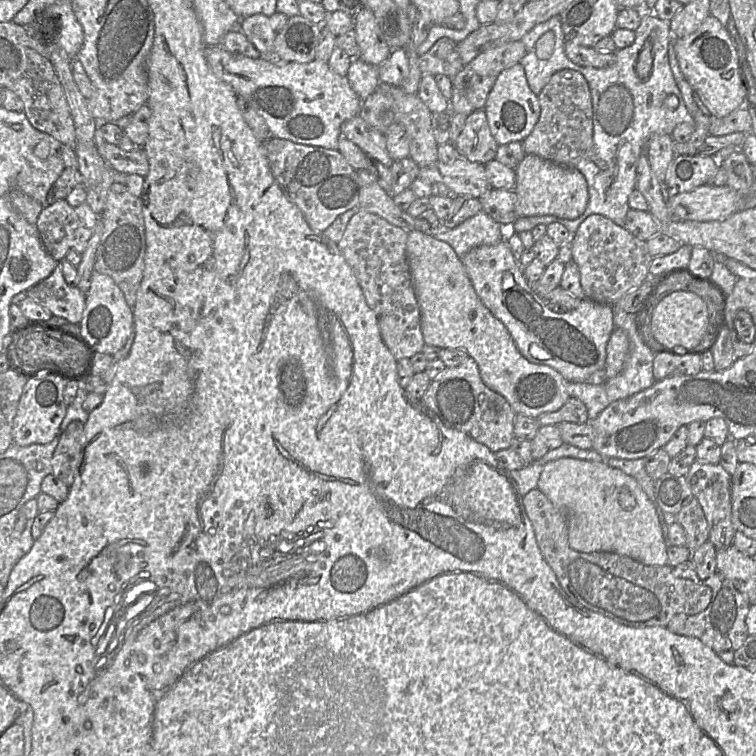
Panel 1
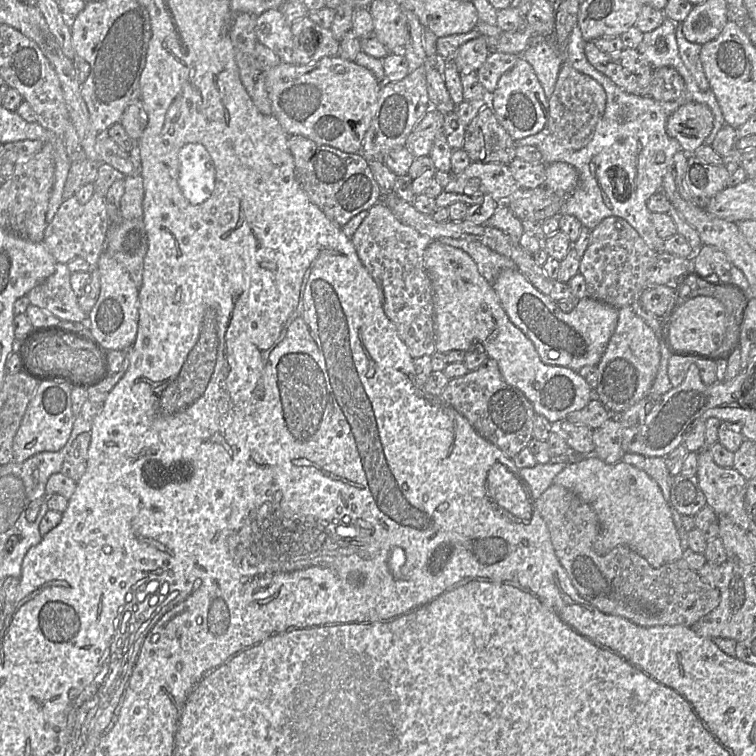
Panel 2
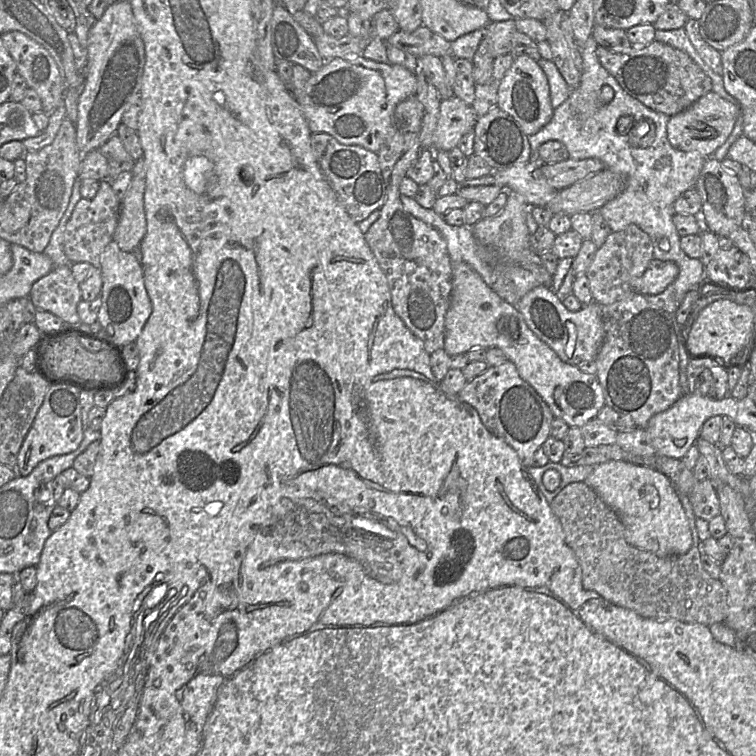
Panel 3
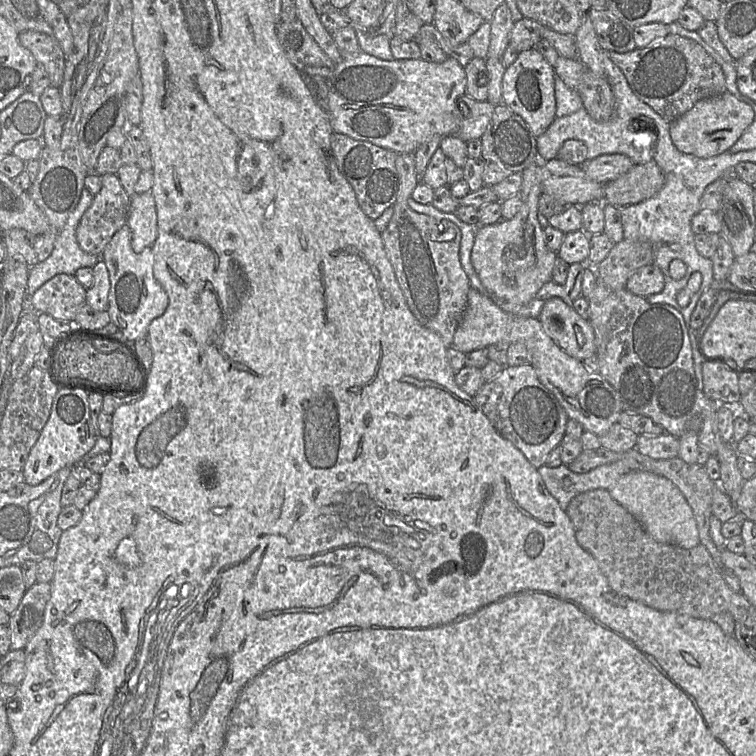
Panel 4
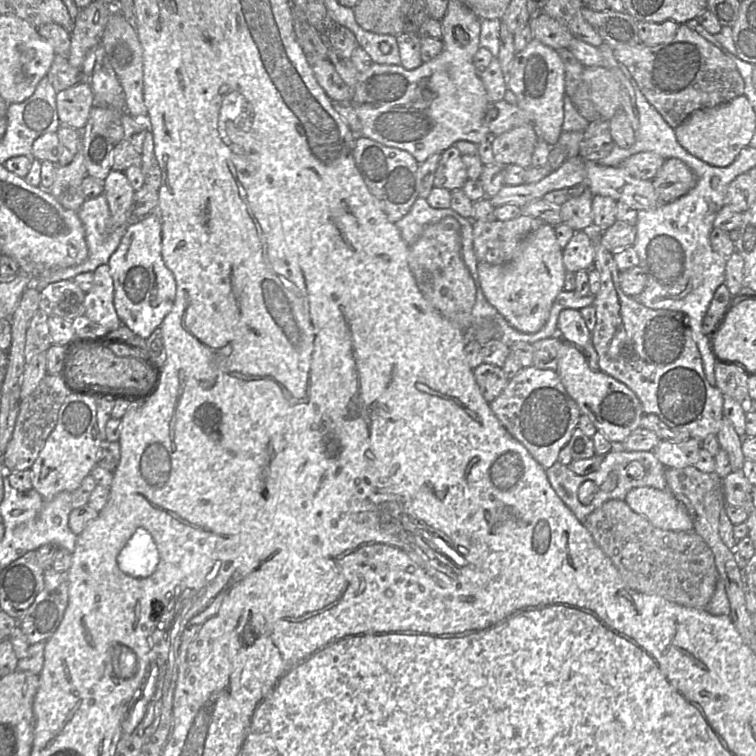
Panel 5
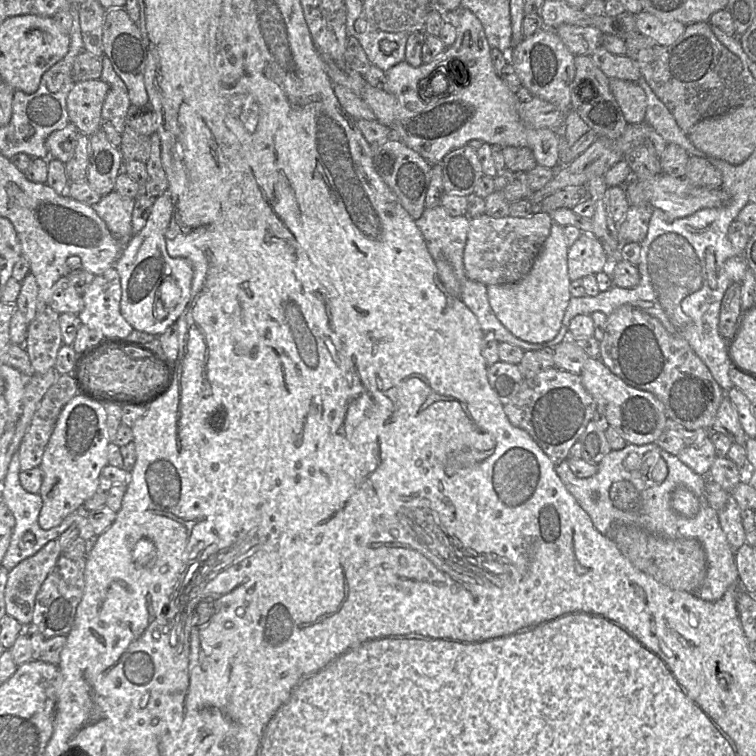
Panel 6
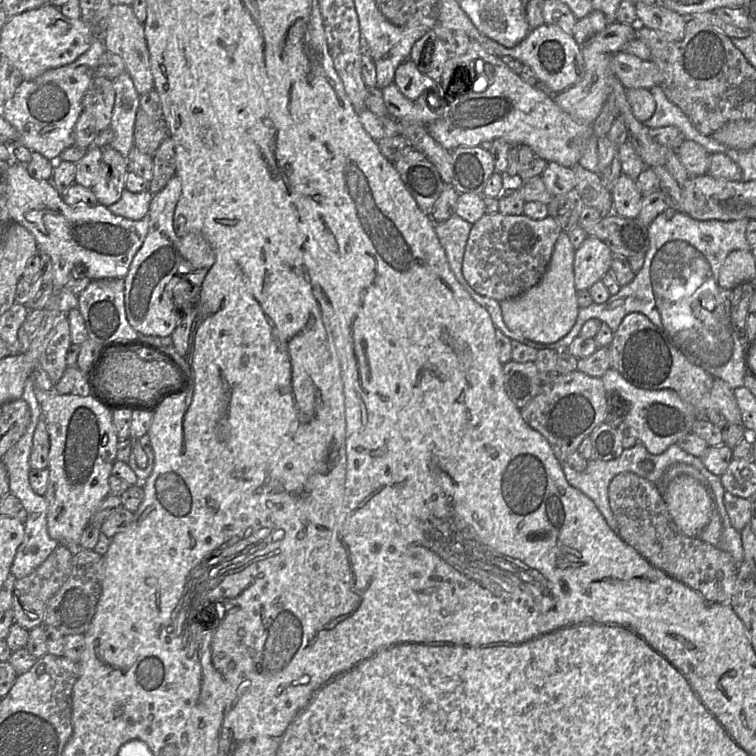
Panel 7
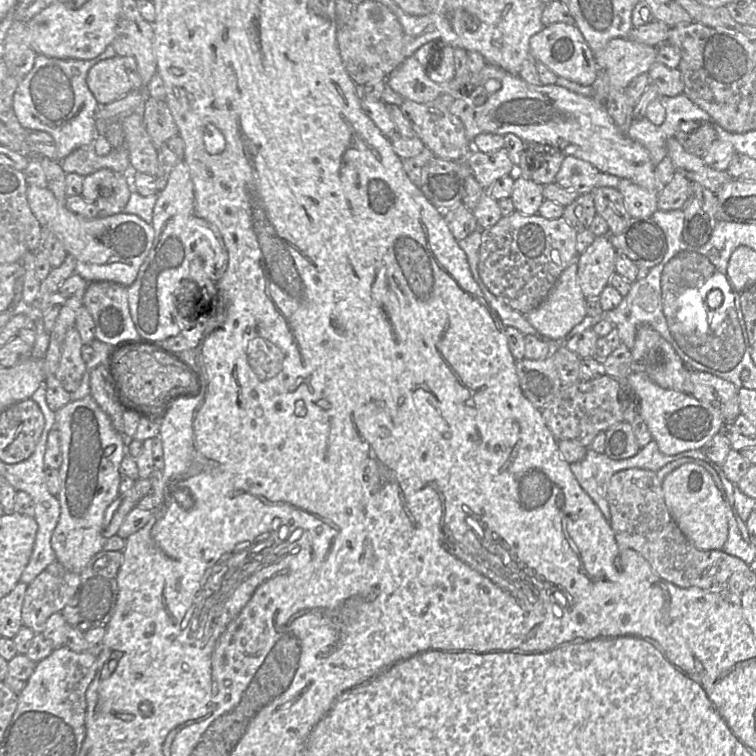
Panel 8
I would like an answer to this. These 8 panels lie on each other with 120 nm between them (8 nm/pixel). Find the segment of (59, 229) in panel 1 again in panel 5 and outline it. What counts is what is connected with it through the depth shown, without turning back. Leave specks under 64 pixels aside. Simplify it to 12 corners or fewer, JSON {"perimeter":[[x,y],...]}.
{"perimeter":[[122,171],[103,182],[107,232],[132,222],[135,190]]}

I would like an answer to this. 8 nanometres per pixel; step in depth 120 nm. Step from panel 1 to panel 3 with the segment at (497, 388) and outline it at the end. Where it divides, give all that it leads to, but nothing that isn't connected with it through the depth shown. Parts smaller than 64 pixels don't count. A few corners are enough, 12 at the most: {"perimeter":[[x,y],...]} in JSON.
{"perimeter":[[452,262],[443,350],[499,348],[554,418],[606,405],[470,265]]}

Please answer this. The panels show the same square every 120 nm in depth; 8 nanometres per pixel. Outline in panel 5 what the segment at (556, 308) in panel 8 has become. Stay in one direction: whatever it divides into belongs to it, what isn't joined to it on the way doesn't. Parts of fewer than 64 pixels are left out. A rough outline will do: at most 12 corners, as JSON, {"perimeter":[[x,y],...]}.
{"perimeter":[[554,227],[511,261],[477,261],[483,294],[523,333],[539,331],[563,290]]}

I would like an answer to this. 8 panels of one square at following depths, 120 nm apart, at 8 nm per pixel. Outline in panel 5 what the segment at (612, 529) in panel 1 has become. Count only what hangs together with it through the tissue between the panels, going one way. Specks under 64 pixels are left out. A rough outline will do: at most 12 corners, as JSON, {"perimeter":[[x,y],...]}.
{"perimeter":[[640,487],[624,502],[653,526],[692,531],[685,506],[668,490]]}

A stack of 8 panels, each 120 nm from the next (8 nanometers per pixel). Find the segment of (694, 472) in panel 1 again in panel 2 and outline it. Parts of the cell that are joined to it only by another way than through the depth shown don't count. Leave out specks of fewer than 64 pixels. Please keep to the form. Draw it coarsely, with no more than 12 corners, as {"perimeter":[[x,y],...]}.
{"perimeter":[[698,453],[696,477],[707,505],[749,530],[747,480]]}

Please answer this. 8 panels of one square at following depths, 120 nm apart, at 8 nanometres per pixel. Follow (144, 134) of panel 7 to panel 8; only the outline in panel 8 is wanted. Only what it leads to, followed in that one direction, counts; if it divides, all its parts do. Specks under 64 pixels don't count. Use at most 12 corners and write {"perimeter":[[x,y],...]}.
{"perimeter":[[149,97],[143,122],[157,150],[179,133],[165,100]]}

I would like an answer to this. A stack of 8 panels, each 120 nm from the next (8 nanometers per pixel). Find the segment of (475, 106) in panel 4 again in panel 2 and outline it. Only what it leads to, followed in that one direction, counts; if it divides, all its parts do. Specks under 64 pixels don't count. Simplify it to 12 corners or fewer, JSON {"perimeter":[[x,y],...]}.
{"perimeter":[[430,108],[408,136],[405,148],[429,156],[443,132],[445,114]]}

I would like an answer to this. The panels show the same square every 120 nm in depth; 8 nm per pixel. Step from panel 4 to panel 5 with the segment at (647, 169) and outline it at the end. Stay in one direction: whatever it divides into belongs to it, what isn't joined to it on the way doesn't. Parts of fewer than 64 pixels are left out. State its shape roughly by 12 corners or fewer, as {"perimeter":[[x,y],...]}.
{"perimeter":[[666,159],[652,180],[663,202],[696,184],[680,159]]}

